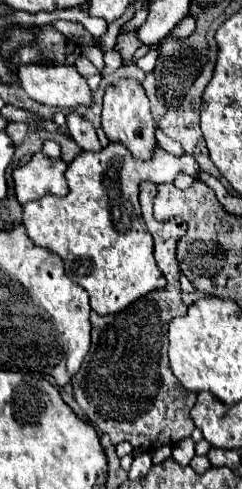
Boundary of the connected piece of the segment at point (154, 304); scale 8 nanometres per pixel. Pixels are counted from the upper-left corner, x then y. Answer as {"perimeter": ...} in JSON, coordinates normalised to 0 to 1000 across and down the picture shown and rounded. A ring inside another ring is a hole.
{"perimeter":[[[579,372],[570,409],[587,421],[587,446],[636,487],[653,548],[686,564],[694,585],[612,597],[488,642],[413,646],[380,638],[380,708],[322,765],[298,773],[306,814],[364,859],[405,871],[471,912],[537,904],[554,916],[587,916],[603,924],[736,908],[744,900],[785,896],[802,879],[802,863],[785,855],[802,814],[736,789],[736,777],[694,744],[694,658],[727,646],[727,638],[736,646],[760,646],[777,634],[744,609],[744,548],[727,532],[727,499],[769,479],[777,458],[760,446],[636,446],[628,409],[645,389],[636,372]],[[727,793],[744,793],[744,802],[711,818],[686,814],[686,802]]]}

